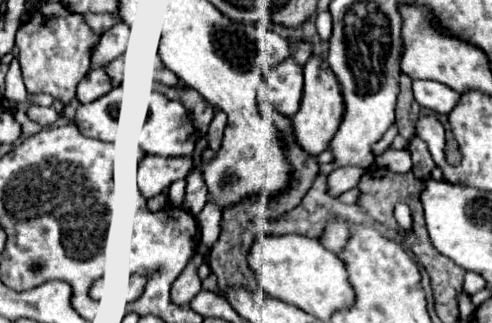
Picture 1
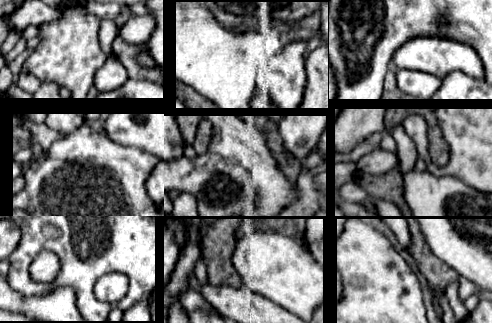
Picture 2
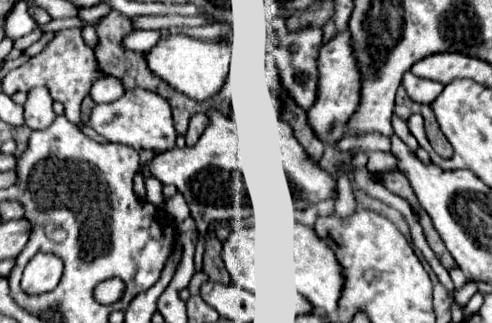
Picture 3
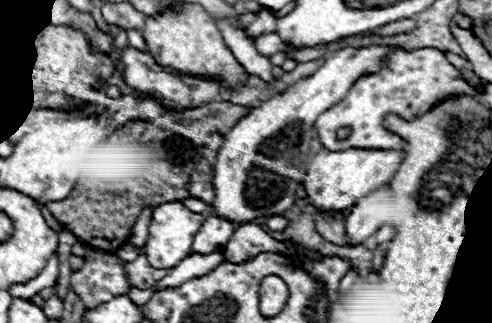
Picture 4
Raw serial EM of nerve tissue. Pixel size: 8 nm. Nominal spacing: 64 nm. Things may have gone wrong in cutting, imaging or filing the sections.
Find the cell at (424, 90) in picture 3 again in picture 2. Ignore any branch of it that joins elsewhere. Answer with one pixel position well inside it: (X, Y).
(420, 84)

